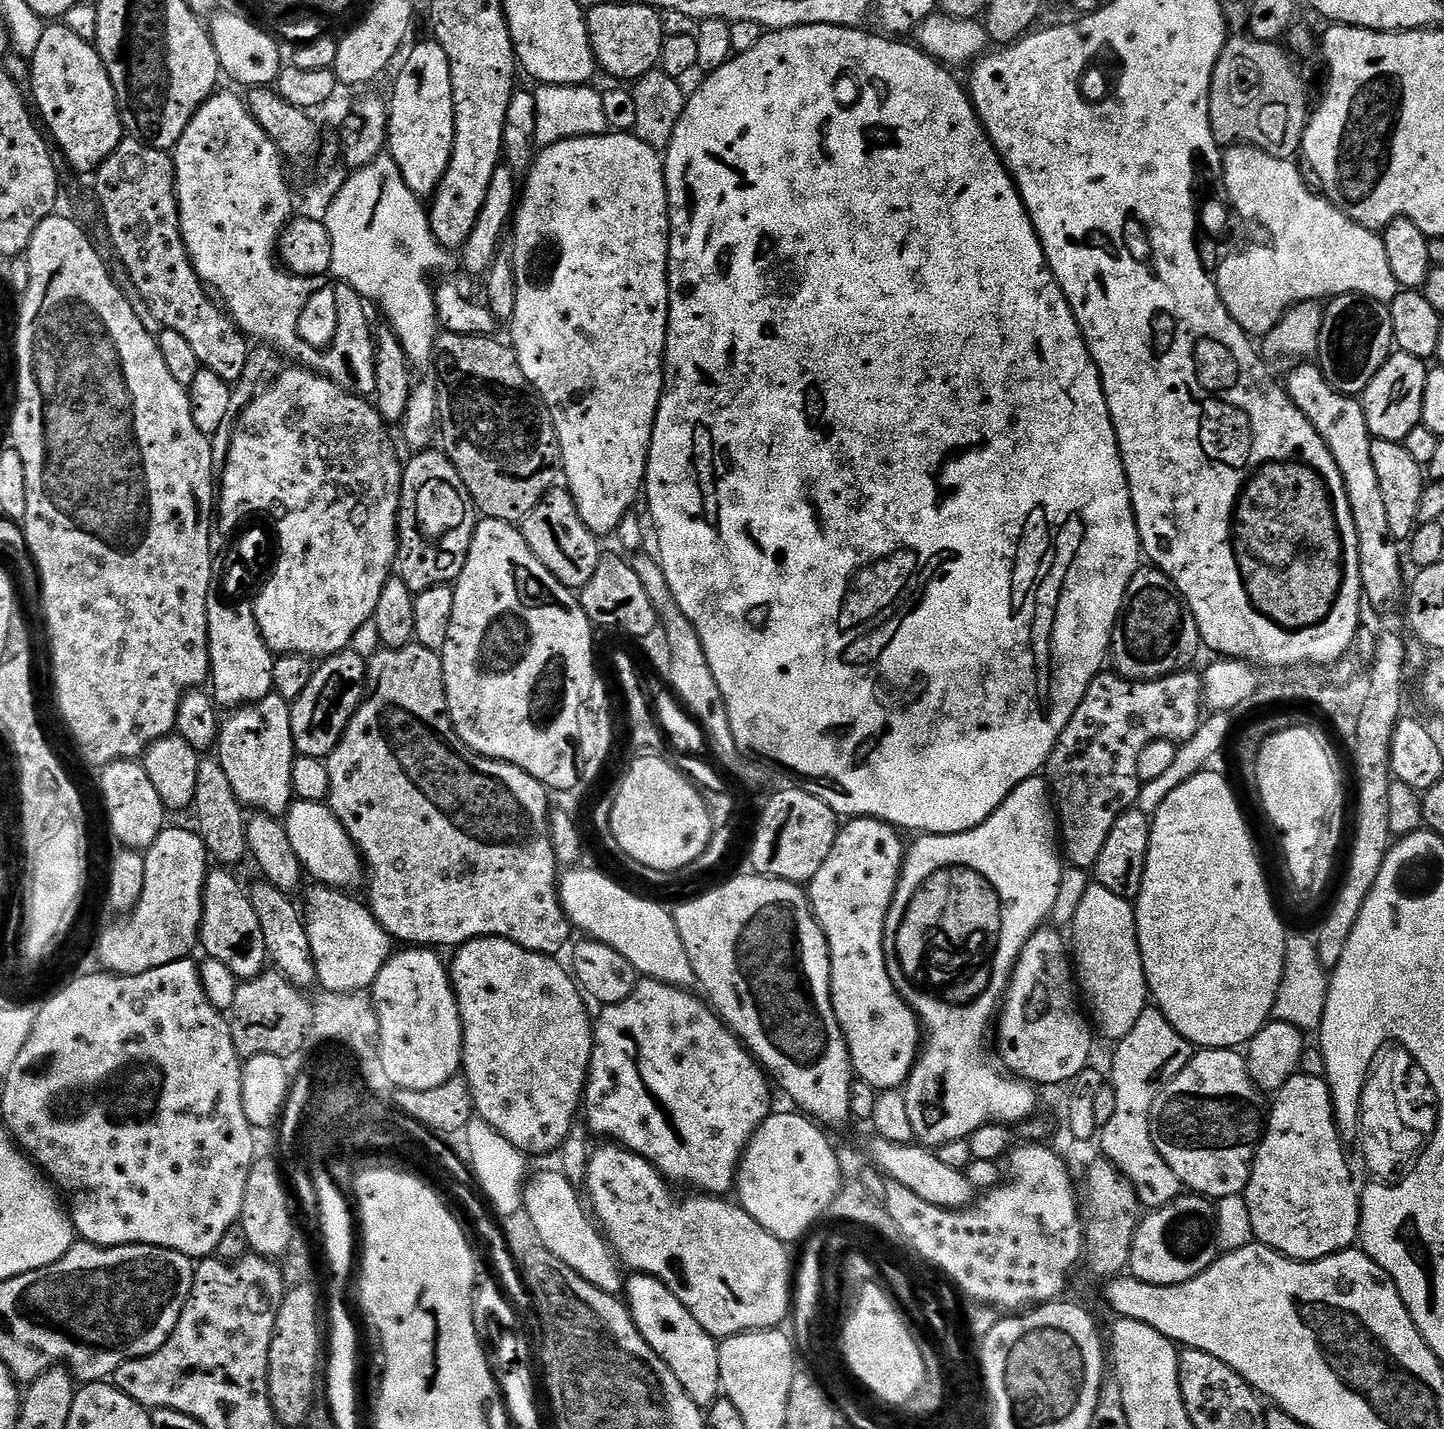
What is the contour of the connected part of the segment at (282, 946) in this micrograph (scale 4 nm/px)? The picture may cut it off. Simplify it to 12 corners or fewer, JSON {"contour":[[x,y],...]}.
{"contour":[[278,886],[250,888],[268,959],[296,988],[317,985],[301,909]]}

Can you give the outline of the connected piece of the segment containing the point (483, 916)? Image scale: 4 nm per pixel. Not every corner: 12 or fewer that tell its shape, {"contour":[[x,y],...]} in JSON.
{"contour":[[440,653],[369,659],[326,803],[393,941],[556,954],[549,789]]}

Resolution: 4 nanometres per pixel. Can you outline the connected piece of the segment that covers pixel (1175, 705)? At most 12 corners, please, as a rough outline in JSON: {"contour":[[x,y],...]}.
{"contour":[[1196,670],[1090,682],[1046,765],[1062,856],[1095,866],[1138,758],[1186,741]]}

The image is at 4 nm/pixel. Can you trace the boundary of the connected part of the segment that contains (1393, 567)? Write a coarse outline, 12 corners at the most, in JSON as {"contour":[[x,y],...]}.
{"contour":[[1312,362],[1288,397],[1326,442],[1346,486],[1364,598],[1406,596],[1359,399]]}

